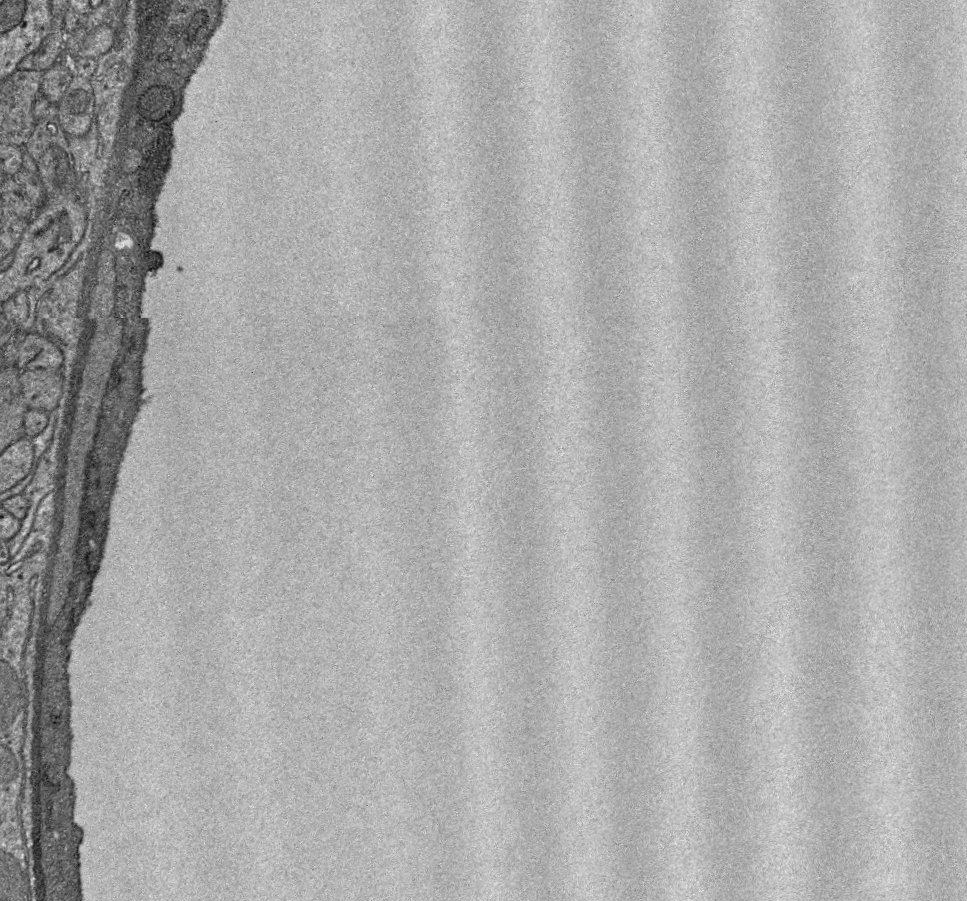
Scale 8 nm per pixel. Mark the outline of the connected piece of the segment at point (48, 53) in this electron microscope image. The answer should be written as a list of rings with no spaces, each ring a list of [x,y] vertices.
[[[65,12],[52,14],[51,29],[47,37],[43,40],[39,49],[34,52],[35,70],[45,72],[52,65],[65,56],[65,38],[63,21]]]

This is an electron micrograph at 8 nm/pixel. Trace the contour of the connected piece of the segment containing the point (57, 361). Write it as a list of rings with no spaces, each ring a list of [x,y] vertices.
[[[25,331],[18,346],[15,366],[20,370],[60,370],[63,362],[61,350],[50,340],[34,331]]]

